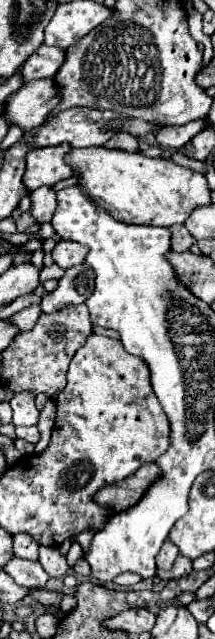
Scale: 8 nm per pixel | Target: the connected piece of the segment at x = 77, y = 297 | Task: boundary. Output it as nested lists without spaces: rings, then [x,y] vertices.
[[[87,264],[73,266],[65,270],[65,276],[59,280],[59,286],[41,298],[41,312],[49,314],[65,306],[81,304],[89,298],[93,286],[95,286],[95,276],[93,272],[87,270]]]

